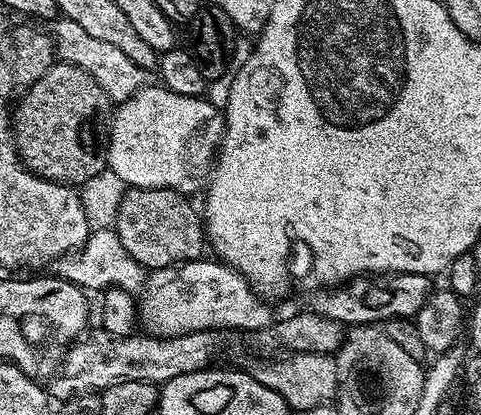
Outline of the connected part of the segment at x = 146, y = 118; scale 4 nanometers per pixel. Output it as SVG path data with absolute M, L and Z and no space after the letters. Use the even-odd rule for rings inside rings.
M150 83L145 89L141 89L136 95L132 95L132 99L121 102L113 110L110 119L110 146L106 152L106 164L109 172L115 173L120 180L123 181L123 186L132 189L171 189L177 193L185 193L187 195L194 195L194 192L205 190L210 174L214 167L216 154L219 145L222 143L222 130L224 128L224 113L223 110L218 109L212 102L208 101L205 96L189 97L188 95L176 95L172 91L168 91L161 84Z

